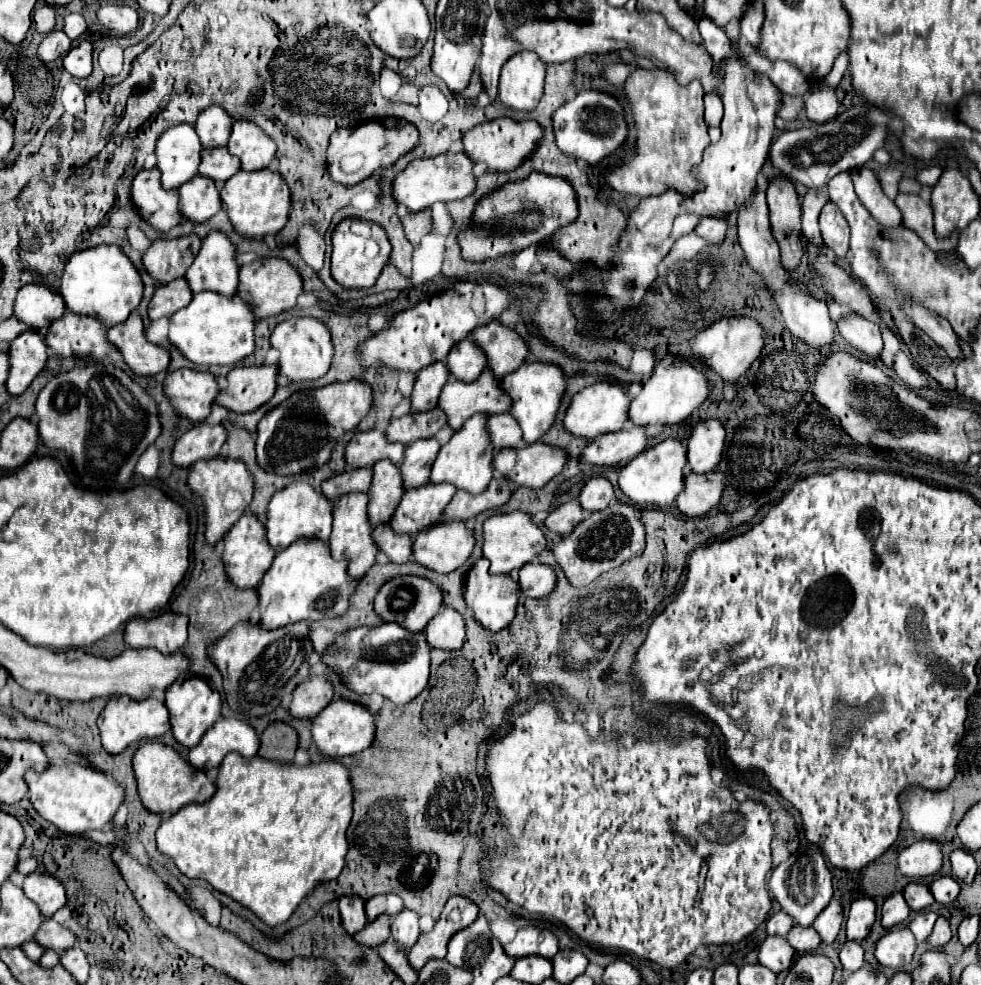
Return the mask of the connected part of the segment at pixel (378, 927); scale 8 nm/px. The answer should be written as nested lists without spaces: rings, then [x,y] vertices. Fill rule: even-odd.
[[[381,915],[381,919],[367,923],[365,929],[357,935],[353,935],[355,943],[361,943],[365,947],[379,947],[381,943],[385,943],[389,939],[389,917]]]

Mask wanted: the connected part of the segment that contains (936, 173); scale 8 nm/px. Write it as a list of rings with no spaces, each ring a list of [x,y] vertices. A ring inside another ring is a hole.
[[[929,165],[929,167],[925,167],[925,169],[921,169],[917,175],[915,175],[915,179],[921,183],[921,185],[929,185],[929,187],[933,187],[935,183],[937,183],[937,179],[941,177],[941,167],[939,165]]]

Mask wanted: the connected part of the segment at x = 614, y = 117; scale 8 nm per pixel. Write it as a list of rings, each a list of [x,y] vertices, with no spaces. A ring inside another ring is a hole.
[[[579,91],[575,99],[561,105],[553,117],[553,133],[557,147],[575,159],[583,159],[589,165],[599,163],[603,157],[613,153],[627,137],[627,123],[623,117],[623,105],[601,91]]]

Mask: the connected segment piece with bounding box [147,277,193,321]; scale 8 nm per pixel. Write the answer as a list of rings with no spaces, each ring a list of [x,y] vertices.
[[[183,277],[175,279],[173,283],[167,283],[167,285],[157,285],[153,299],[149,303],[147,315],[151,321],[161,319],[161,317],[171,317],[181,307],[185,307],[189,303],[189,299],[193,299],[193,293],[189,291],[189,287],[185,287]]]

